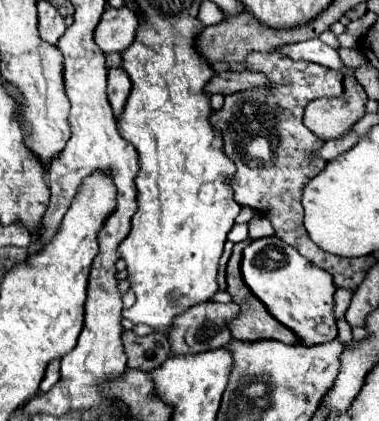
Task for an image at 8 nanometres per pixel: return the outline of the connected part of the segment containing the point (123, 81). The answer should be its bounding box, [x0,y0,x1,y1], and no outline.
[108,67,132,117]

